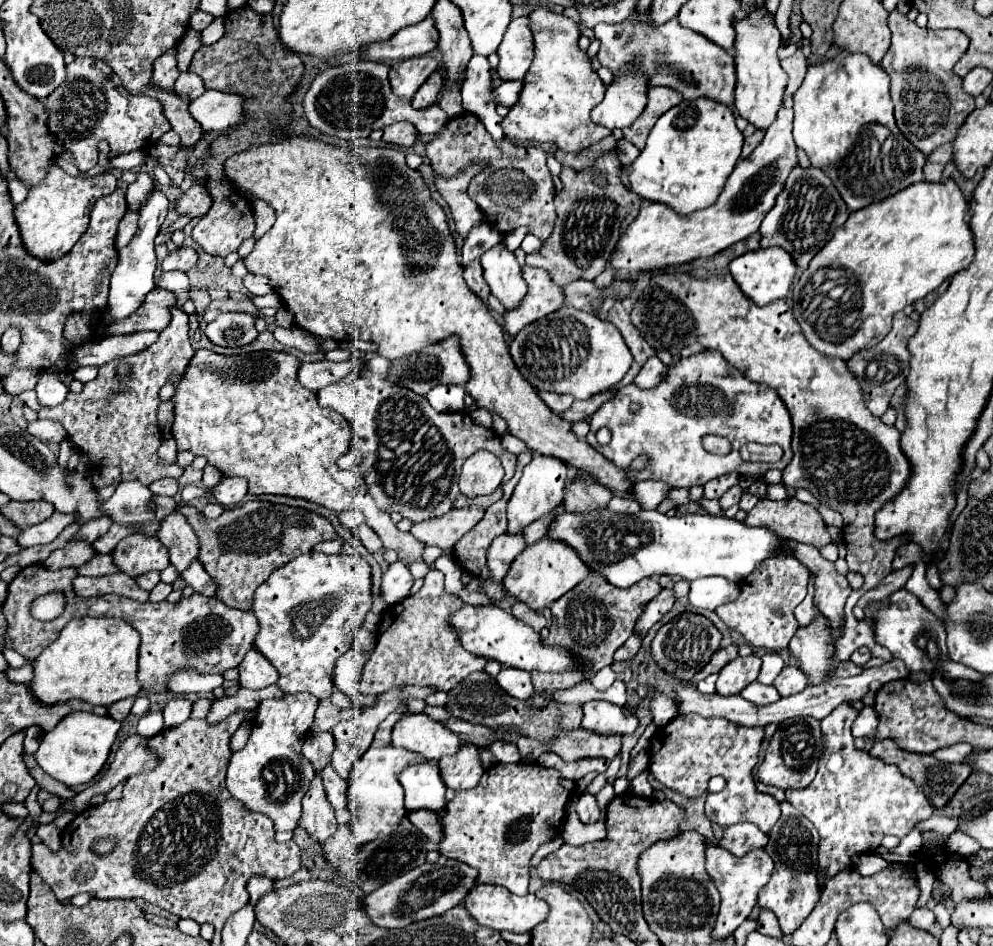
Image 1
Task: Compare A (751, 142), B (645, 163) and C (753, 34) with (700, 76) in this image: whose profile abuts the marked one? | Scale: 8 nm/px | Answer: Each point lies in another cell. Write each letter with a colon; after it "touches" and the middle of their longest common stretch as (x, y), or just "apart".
A: apart
B: touches (708, 97)
C: touches (735, 75)

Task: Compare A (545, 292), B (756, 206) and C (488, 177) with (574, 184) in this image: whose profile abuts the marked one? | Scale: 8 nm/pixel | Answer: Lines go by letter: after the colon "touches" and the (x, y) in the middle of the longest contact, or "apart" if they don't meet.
A: touches (547, 271)
B: touches (614, 249)
C: touches (556, 216)

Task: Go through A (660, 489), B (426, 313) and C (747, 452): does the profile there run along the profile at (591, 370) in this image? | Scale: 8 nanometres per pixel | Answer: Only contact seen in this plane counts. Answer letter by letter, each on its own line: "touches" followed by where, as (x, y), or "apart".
A: apart
B: touches (517, 368)
C: apart

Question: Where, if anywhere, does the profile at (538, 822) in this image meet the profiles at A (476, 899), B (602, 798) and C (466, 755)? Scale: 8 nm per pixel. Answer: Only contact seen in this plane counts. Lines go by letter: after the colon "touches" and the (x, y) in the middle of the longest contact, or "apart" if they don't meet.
A: touches (505, 888)
B: apart
C: touches (473, 786)

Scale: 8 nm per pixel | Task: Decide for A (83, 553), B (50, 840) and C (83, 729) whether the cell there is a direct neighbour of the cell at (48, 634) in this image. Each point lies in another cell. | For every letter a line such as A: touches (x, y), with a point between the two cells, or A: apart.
A: touches (58, 568)
B: apart
C: apart

